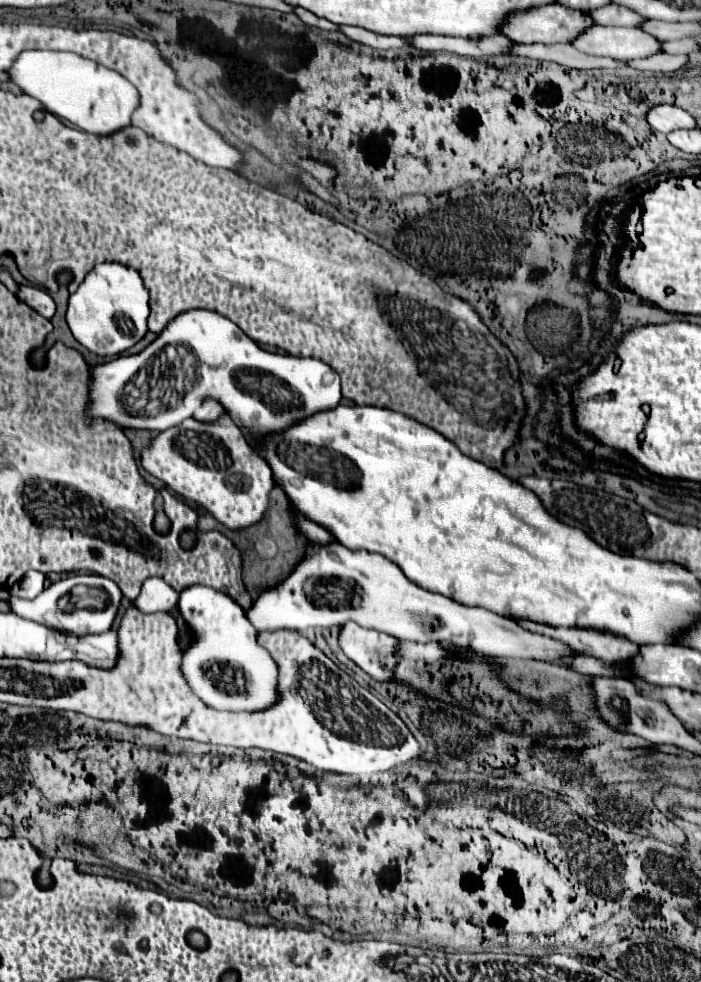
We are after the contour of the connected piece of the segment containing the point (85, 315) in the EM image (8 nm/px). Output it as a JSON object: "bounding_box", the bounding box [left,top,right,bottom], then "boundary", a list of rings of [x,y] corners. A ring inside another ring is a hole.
{"bounding_box":[66,263,150,357],"boundary":[[[100,263],[86,275],[78,291],[70,295],[66,321],[82,347],[100,357],[114,357],[134,347],[146,335],[146,319],[150,315],[148,301],[150,293],[138,271],[122,263]]]}

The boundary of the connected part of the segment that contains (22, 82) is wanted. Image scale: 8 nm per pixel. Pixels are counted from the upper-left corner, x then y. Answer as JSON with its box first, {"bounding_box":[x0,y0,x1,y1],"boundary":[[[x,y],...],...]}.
{"bounding_box":[8,51,138,135],"boundary":[[[24,51],[8,73],[24,93],[42,101],[48,111],[94,135],[104,135],[104,113],[134,113],[138,105],[138,93],[130,81],[76,53]]]}

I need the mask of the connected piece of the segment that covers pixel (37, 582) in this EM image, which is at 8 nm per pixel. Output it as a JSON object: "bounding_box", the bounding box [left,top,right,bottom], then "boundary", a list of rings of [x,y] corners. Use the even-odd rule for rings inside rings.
{"bounding_box":[10,571,44,599],"boundary":[[[28,571],[24,577],[22,577],[22,581],[18,581],[12,589],[10,589],[10,593],[12,595],[16,595],[16,597],[22,597],[22,599],[34,599],[36,595],[40,595],[42,593],[42,589],[44,589],[44,573],[40,573],[40,571]]]}

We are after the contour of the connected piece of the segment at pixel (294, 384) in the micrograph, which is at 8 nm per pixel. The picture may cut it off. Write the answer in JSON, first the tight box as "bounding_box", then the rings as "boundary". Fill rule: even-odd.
{"bounding_box":[86,311,342,433],"boundary":[[[208,311],[182,313],[182,317],[170,321],[170,325],[160,333],[160,337],[154,343],[150,343],[142,353],[130,357],[122,355],[106,363],[92,365],[90,369],[92,371],[90,371],[86,415],[90,419],[94,417],[94,419],[112,421],[122,431],[126,429],[164,431],[192,417],[200,401],[204,401],[206,397],[214,397],[224,405],[224,409],[228,409],[228,415],[236,421],[236,425],[240,425],[240,429],[244,429],[244,433],[274,433],[276,429],[284,429],[284,425],[294,425],[296,421],[300,421],[300,417],[308,417],[308,413],[316,413],[316,409],[332,409],[342,399],[340,377],[326,363],[318,359],[304,359],[304,357],[264,351],[250,337],[246,337],[242,329],[234,325],[230,319]],[[168,345],[176,349],[186,347],[186,351],[190,351],[190,365],[172,367],[172,369],[166,367],[166,373],[154,367],[152,361],[160,357],[160,353]]]}

